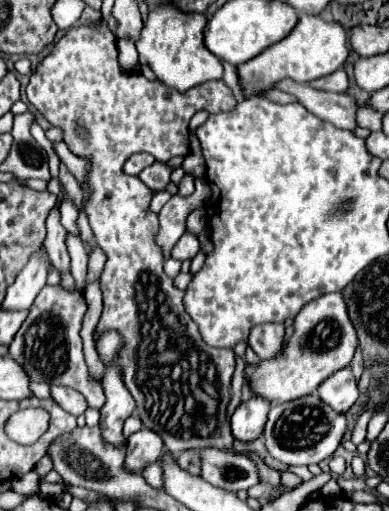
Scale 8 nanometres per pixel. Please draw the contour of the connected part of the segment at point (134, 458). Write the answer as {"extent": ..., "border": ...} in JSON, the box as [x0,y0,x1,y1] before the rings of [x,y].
{"extent":[124,428,164,474],"border":[[[148,428],[138,430],[128,438],[124,470],[132,474],[142,474],[146,466],[158,462],[158,458],[162,456],[162,448],[164,448],[164,442],[160,440],[160,436],[156,436],[156,432]]]}

